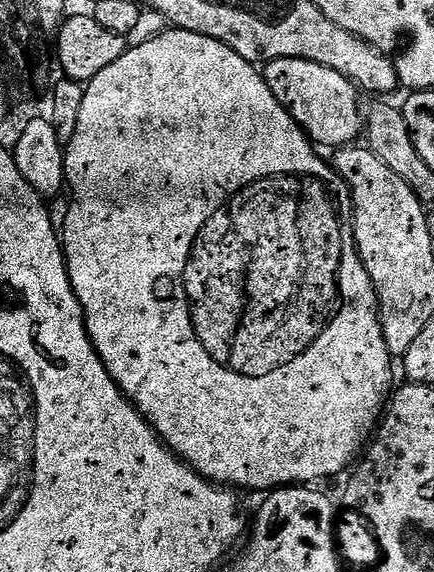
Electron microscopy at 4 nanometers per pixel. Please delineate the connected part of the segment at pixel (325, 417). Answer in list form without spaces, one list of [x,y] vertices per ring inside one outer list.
[[[178,27],[163,31],[153,40],[144,42],[143,46],[126,50],[118,60],[111,62],[111,66],[107,66],[107,70],[99,70],[99,74],[95,74],[95,78],[88,81],[84,89],[83,106],[80,107],[79,122],[74,137],[71,138],[69,144],[64,145],[65,179],[67,192],[71,197],[71,214],[68,215],[67,224],[64,231],[60,233],[60,238],[65,249],[65,265],[69,271],[73,293],[75,298],[79,298],[85,311],[85,325],[89,330],[93,348],[99,354],[111,378],[121,387],[121,393],[139,410],[141,417],[153,427],[153,431],[160,440],[165,442],[165,447],[169,451],[174,452],[180,460],[185,461],[190,468],[196,470],[205,479],[212,480],[214,484],[228,486],[233,490],[238,490],[237,488],[276,490],[290,486],[309,486],[317,482],[313,480],[325,480],[328,476],[339,475],[345,467],[348,469],[358,459],[362,449],[370,443],[382,419],[383,409],[394,387],[395,357],[387,350],[387,342],[383,338],[375,286],[357,252],[357,243],[353,233],[353,195],[349,193],[349,187],[345,185],[344,178],[337,173],[337,169],[328,159],[324,160],[317,153],[320,151],[309,139],[308,134],[298,126],[295,118],[279,102],[279,98],[271,94],[271,86],[267,86],[262,69],[256,64],[247,62],[247,58],[239,58],[239,54],[235,54],[231,46],[215,38],[207,38],[203,34],[195,34]]]

